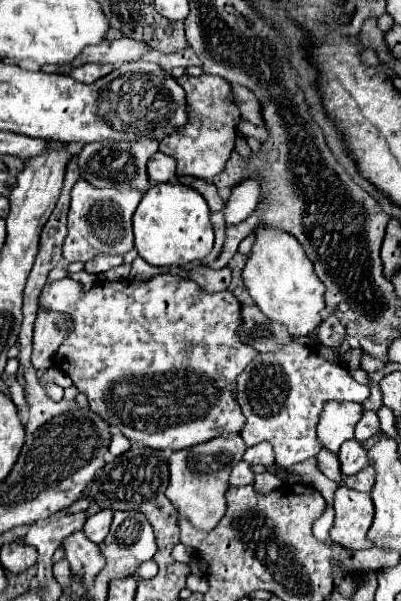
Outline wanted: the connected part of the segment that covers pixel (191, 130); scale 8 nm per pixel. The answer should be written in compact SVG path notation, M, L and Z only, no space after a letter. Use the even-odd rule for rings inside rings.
M206 73L200 77L182 75L178 83L186 89L190 121L170 137L162 139L160 151L178 161L178 175L192 175L210 181L224 169L236 141L236 123L240 121L240 113L238 105L234 105L234 97L230 97L232 85L224 77Z

